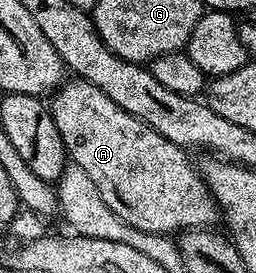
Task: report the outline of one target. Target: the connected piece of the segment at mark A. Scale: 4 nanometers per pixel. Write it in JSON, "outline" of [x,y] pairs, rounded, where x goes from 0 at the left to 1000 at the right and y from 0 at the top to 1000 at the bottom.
{"outline":[[[297,282],[273,286],[266,297],[238,304],[215,333],[203,337],[199,403],[207,440],[230,473],[230,502],[254,535],[254,564],[281,593],[309,604],[309,619],[324,619],[324,634],[340,634],[340,648],[355,648],[355,663],[371,663],[371,692],[387,692],[387,722],[402,722],[402,736],[418,736],[418,751],[434,769],[465,791],[480,810],[496,810],[496,824],[512,824],[547,846],[570,846],[594,861],[672,864],[676,846],[688,853],[719,853],[727,846],[766,846],[773,839],[816,839],[836,828],[848,788],[855,802],[855,762],[844,729],[816,700],[816,681],[785,648],[785,630],[766,608],[738,601],[738,582],[711,542],[691,538],[668,516],[652,516],[652,502],[637,502],[621,487],[605,487],[605,473],[590,473],[590,458],[574,458],[559,443],[543,443],[543,429],[512,429],[512,414],[496,414],[496,399],[465,399],[465,385],[449,385],[449,370],[434,370],[434,355],[418,355],[418,341],[402,341],[402,326],[371,326],[371,311],[355,311],[332,289]]]}

